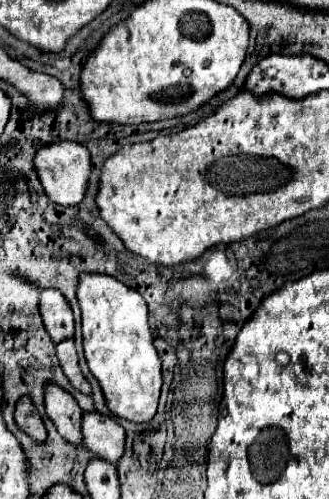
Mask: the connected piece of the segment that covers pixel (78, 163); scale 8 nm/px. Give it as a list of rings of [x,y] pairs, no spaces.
[[[59,141],[41,145],[35,153],[35,171],[39,175],[39,181],[47,193],[47,197],[57,205],[77,205],[85,195],[85,185],[91,173],[91,159],[89,151],[73,141]]]

